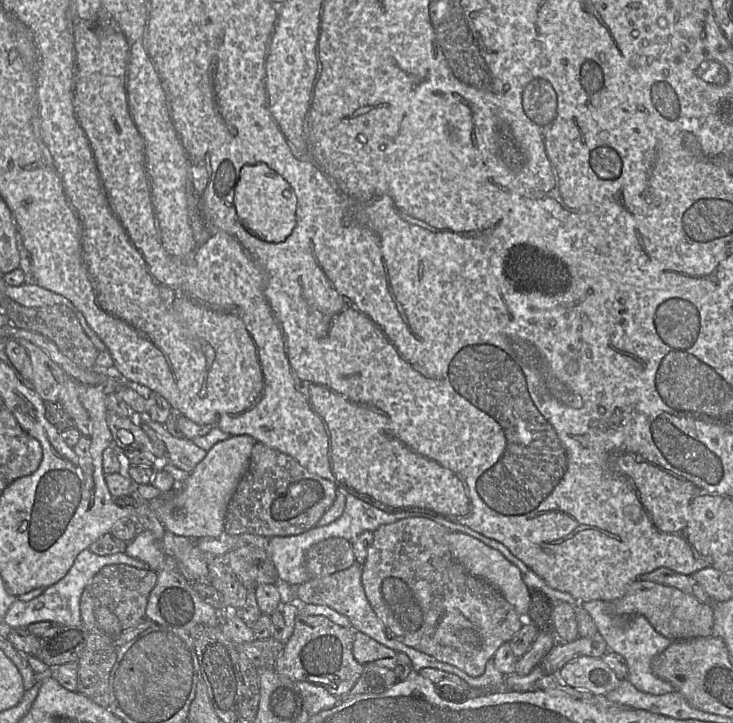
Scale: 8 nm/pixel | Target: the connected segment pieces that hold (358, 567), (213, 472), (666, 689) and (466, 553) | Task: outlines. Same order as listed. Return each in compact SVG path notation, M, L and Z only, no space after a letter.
M355 561L345 570L324 577L310 578L307 582L295 587L292 590L292 599L285 601L279 609L285 623L280 642L284 645L293 632L295 617L298 613L298 603L324 605L346 616L350 621L351 628L355 632L362 632L387 648L393 649L395 652L405 653L411 660L414 671L419 671L427 667L443 670L457 675L472 688L499 688L501 685L505 685L504 680L506 676L497 670L492 658L487 661L485 671L482 675L471 677L451 664L438 661L431 655L409 647L394 638L389 638L385 625L377 617L367 600L361 577L362 565Z
M249 435L230 436L216 443L205 458L189 473L177 490L150 500L151 507L164 528L189 539L217 538L224 533L224 521L228 504L246 473L252 449L257 441Z
M602 600L588 601L579 605L590 615L598 633L604 638L608 651L615 652L624 657L628 665L627 680L638 690L652 694L662 695L675 691L667 681L656 677L651 671L651 660L662 653L673 642L659 634L649 621L642 615L624 616L613 613L613 602Z
M449 532L447 541L454 558L464 566L469 574L488 582L515 608L520 617L524 619L528 617L531 591L524 583L518 567L508 561L498 550L489 547L470 535Z

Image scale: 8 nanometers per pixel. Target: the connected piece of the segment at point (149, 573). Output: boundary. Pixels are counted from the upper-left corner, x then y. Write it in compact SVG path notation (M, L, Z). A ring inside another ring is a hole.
M125 564L104 566L85 587L80 599L81 624L90 632L99 632L95 618L95 610L100 606L107 607L118 618L122 629L130 629L146 619L145 611L148 597L157 582L157 573L150 569L139 569Z

